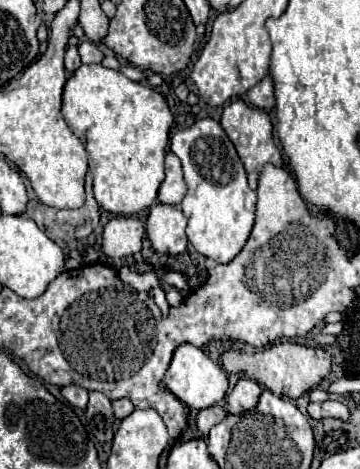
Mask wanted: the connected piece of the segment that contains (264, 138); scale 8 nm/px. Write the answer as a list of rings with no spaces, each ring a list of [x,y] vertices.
[[[237,100],[237,102],[231,102],[225,110],[223,110],[223,116],[221,116],[221,126],[223,130],[227,132],[227,136],[231,138],[245,170],[247,170],[247,180],[249,180],[249,186],[251,190],[257,188],[257,178],[259,178],[259,172],[265,164],[273,164],[273,166],[281,166],[283,160],[281,160],[281,152],[277,150],[275,142],[273,142],[273,124],[269,120],[269,114],[265,110],[259,110],[259,108],[253,108],[249,104],[245,104],[243,100]]]

